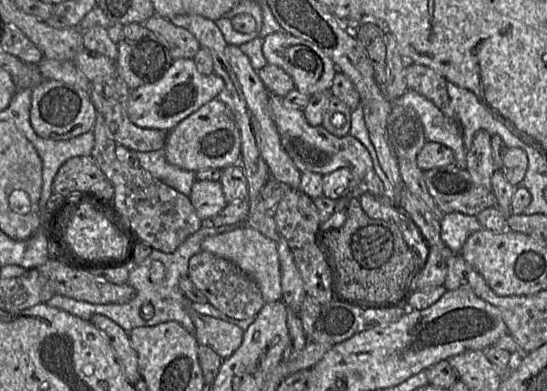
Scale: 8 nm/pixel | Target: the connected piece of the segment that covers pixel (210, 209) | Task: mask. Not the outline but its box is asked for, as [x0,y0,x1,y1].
[189,180,227,222]

